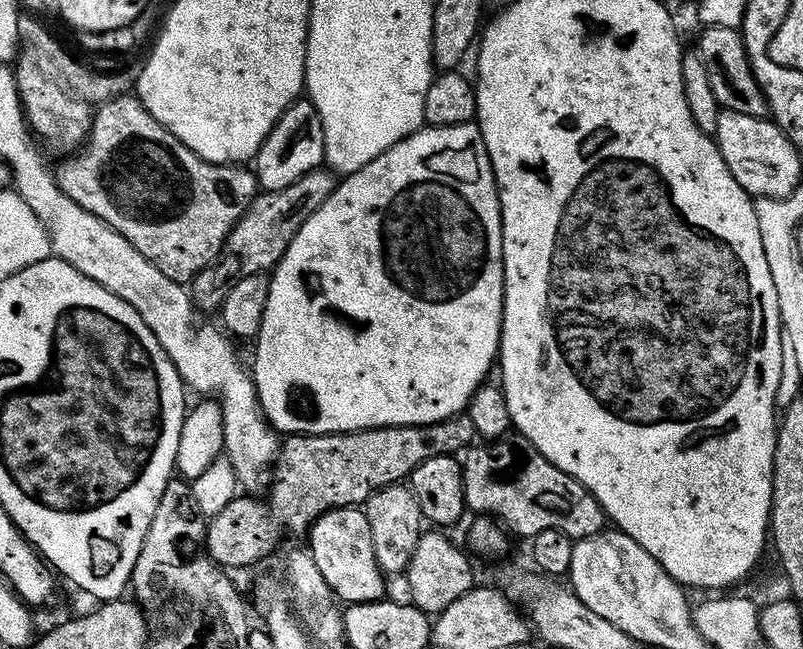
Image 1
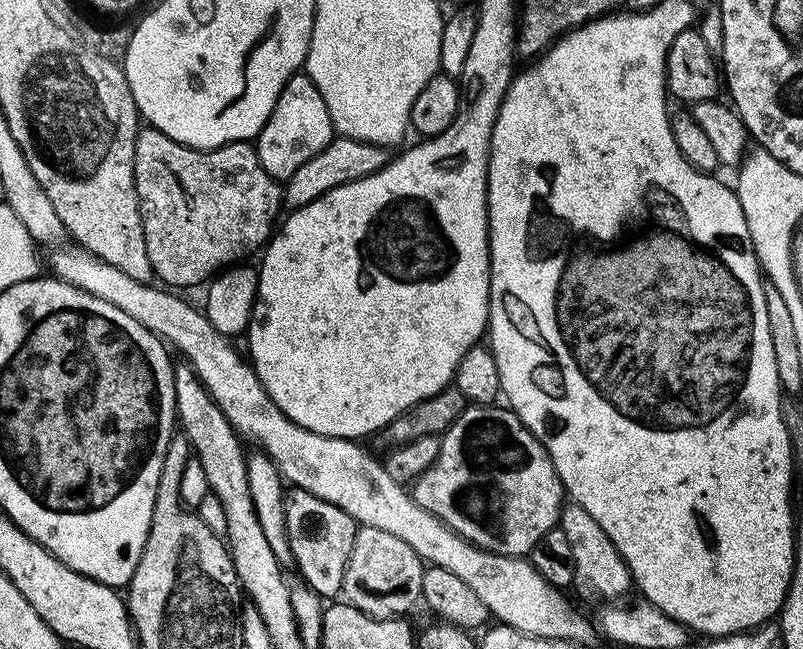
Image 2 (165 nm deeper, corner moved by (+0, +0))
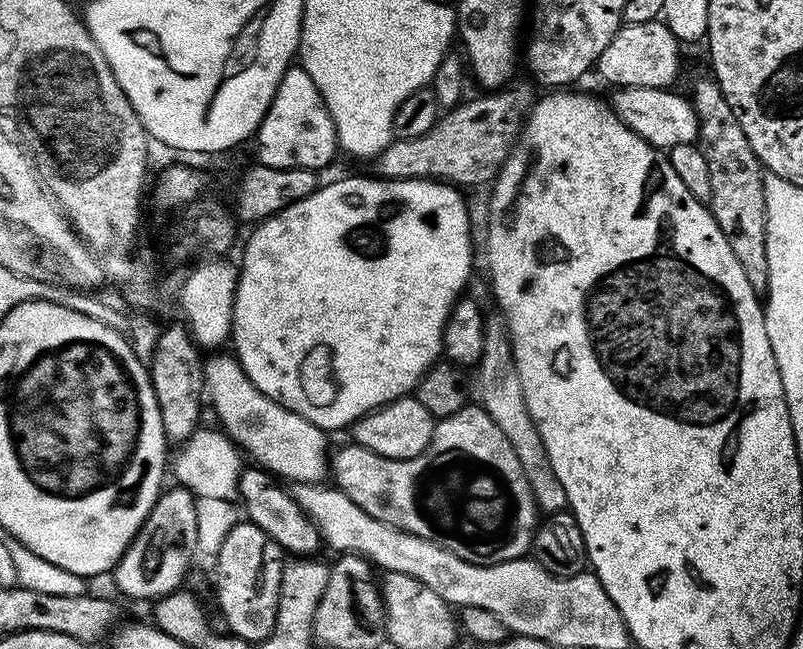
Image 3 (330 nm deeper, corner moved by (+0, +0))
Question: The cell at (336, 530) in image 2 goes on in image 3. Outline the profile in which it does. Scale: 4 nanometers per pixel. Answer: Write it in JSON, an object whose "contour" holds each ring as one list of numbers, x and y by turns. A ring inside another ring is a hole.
{"contour":[[260,466,245,467,240,474,238,500,243,511,248,511,247,519,260,527,285,553,295,554,300,558,308,558,322,548,322,537,319,527,300,508,298,502,292,500,292,493,272,472]]}

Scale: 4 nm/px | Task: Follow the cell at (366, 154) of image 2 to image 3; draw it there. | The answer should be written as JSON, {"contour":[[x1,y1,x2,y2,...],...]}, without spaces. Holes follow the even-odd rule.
{"contour":[[512,82,503,88,480,94,484,96,478,97,477,100,465,99,455,108,447,109,436,124,430,126,430,130,426,130,426,134,421,134,418,138,393,139,392,143,387,144,379,156,375,157,375,175,386,180,438,180,457,186,484,183,487,185,495,181,500,167,504,165,512,147,516,145,520,129,524,127,524,121,534,103,533,85,516,83]]}

